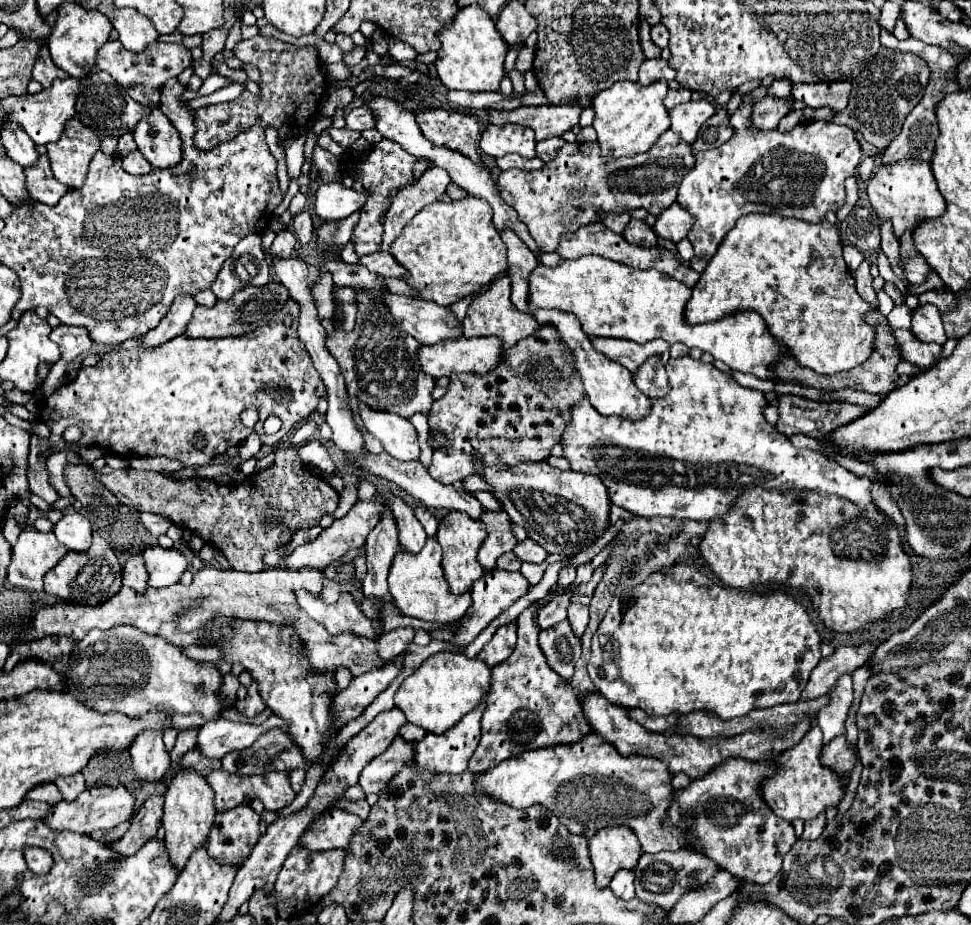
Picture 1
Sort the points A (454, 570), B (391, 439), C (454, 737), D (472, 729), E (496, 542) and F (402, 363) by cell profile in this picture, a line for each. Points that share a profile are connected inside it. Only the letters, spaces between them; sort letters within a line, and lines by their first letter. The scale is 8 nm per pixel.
A
B
C D
E
F

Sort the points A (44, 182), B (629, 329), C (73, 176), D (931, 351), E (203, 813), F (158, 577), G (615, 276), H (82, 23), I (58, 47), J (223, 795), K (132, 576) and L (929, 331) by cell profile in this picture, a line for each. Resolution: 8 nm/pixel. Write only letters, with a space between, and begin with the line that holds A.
A
B G
C
D
E
F
H I
J
K
L

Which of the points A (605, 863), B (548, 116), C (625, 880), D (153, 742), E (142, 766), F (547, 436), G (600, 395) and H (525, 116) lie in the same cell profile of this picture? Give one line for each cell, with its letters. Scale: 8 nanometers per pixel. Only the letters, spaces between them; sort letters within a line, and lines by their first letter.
A
B H
C
D E
F
G

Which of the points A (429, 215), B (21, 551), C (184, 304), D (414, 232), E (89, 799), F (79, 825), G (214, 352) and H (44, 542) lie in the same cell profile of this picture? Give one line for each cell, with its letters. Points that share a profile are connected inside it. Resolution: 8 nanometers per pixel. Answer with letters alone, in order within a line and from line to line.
A D
B H
C
E F
G

